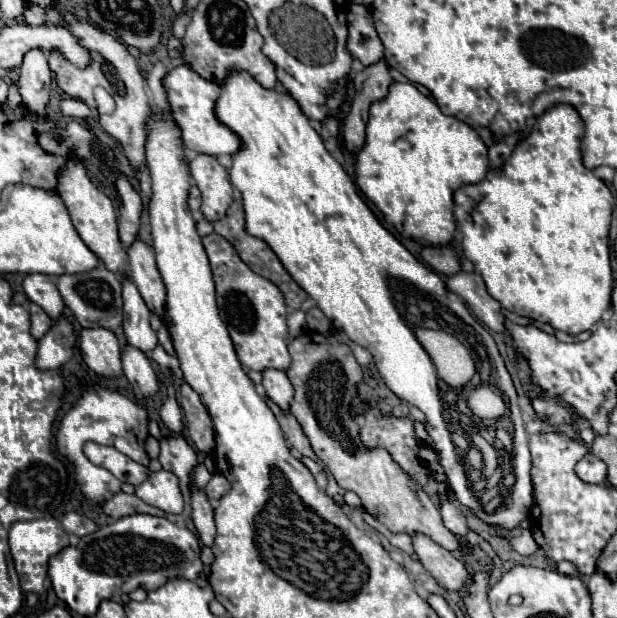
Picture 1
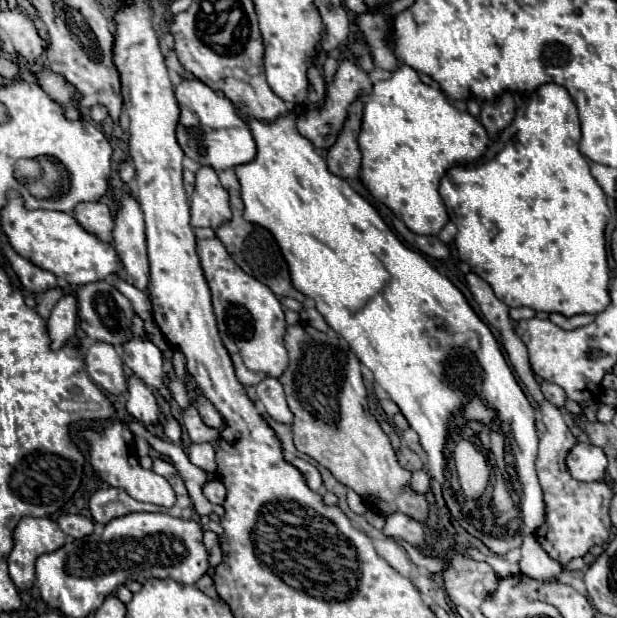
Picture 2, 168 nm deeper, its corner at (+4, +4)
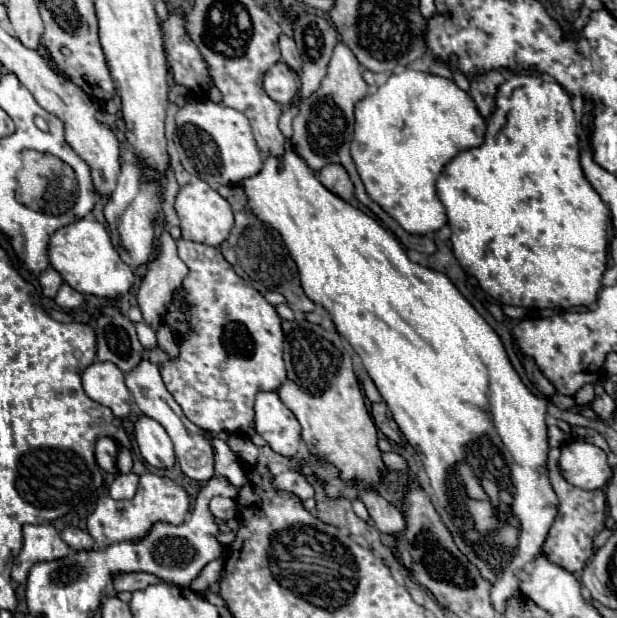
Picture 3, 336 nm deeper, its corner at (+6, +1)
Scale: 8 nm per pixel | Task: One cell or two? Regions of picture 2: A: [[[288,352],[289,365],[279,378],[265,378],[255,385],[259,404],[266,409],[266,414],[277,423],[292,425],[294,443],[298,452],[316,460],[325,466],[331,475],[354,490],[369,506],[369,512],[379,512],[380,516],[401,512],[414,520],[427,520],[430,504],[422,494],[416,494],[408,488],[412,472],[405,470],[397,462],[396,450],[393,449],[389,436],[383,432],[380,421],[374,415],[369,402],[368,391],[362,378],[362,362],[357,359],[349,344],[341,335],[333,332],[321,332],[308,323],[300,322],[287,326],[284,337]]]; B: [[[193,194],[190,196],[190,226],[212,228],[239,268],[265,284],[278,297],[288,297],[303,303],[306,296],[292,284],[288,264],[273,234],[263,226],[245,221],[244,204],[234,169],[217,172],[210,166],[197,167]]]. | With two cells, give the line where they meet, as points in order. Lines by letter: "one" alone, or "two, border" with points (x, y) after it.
A: two, border (278, 379), (283, 388), (286, 404), (293, 415), (292, 424)
B: two, border (218, 173), (217, 176), (220, 184), (229, 196), (231, 216), (229, 220), (214, 230)

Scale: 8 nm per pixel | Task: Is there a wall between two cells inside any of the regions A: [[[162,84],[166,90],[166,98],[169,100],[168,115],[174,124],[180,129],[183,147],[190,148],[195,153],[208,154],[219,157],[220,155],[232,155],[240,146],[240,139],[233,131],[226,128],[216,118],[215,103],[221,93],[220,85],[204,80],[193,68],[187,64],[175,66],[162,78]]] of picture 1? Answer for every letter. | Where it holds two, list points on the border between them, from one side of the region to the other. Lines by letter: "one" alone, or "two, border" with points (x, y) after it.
A: one

